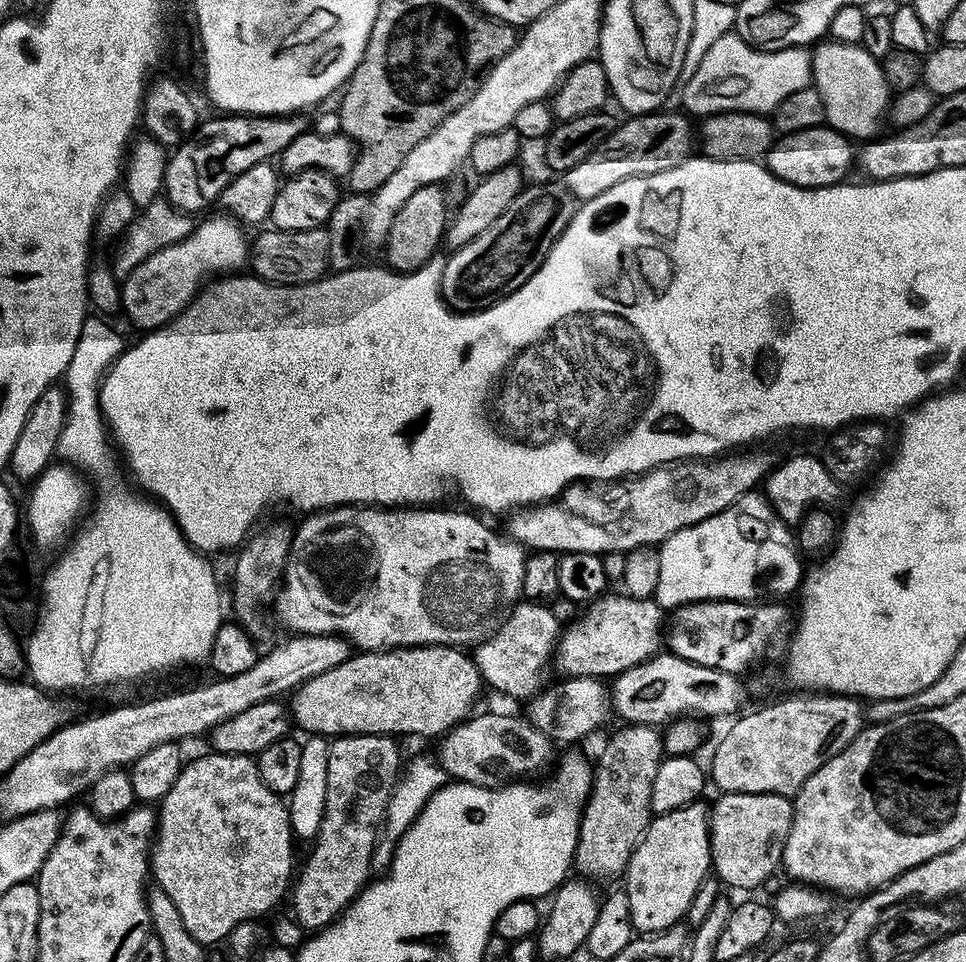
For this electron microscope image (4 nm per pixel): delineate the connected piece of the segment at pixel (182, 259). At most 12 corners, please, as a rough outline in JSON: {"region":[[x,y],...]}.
{"region":[[233,217],[200,220],[122,281],[124,316],[163,328],[249,263]]}

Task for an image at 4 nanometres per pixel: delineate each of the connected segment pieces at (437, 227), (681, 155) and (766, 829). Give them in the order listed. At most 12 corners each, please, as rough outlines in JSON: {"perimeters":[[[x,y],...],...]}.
{"perimeters":[[[440,184],[414,190],[382,248],[417,272],[441,247],[450,207]],[[683,111],[621,119],[563,173],[580,202],[626,178],[662,174],[694,152]],[[725,792],[708,841],[721,885],[756,888],[781,867],[792,800]]]}

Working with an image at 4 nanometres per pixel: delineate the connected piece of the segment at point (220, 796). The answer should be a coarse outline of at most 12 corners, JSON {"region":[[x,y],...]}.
{"region":[[251,756],[190,759],[158,801],[155,887],[200,944],[294,880]]}

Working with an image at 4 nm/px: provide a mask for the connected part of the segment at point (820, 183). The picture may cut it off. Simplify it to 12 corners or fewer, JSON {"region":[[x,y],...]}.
{"region":[[821,126],[783,134],[766,167],[799,188],[849,179],[853,141]]}

